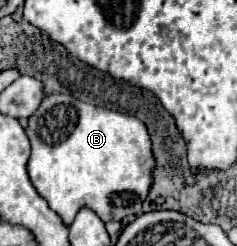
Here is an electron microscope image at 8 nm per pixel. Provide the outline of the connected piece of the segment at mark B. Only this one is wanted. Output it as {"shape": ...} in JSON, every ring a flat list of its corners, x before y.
{"shape":[[48,94,36,114,28,120,26,134,32,142,32,156,28,160,30,180,38,194,66,224,74,220,82,206,92,208,104,222,140,214,142,202,152,188,152,168,156,168,156,160,152,156,148,130,144,128,144,122,136,120,136,116,124,116,108,108,86,104,68,94]]}

